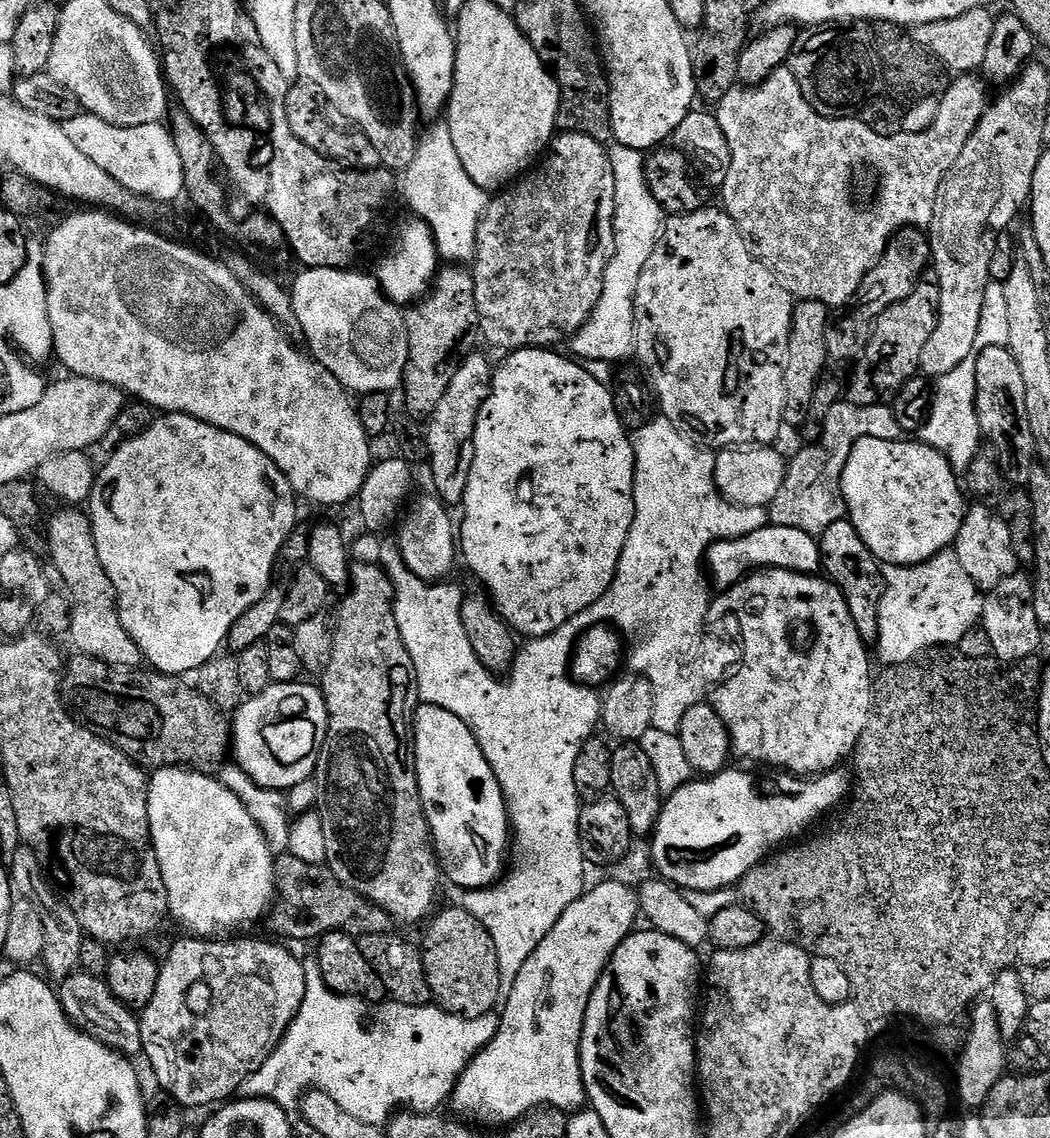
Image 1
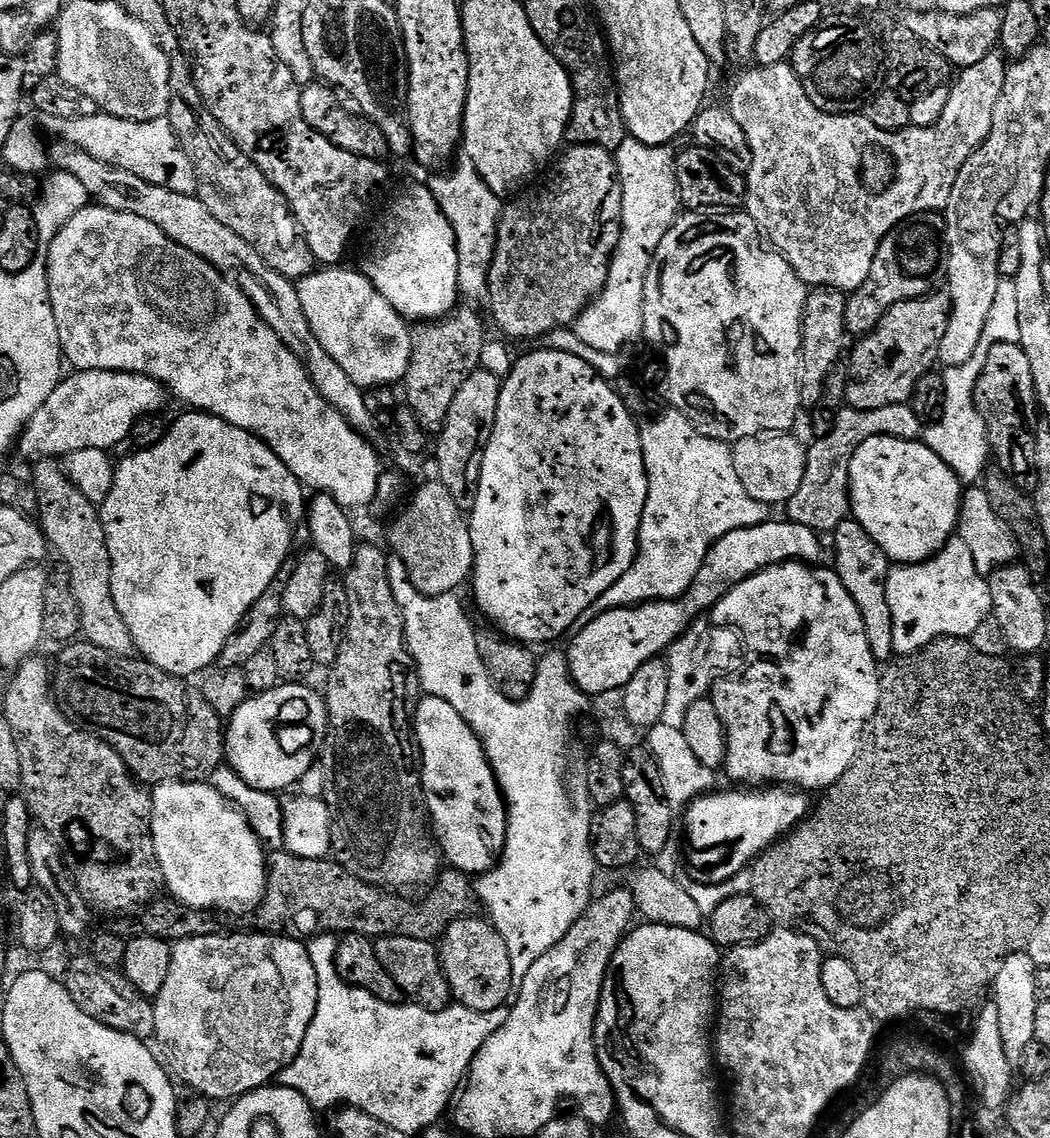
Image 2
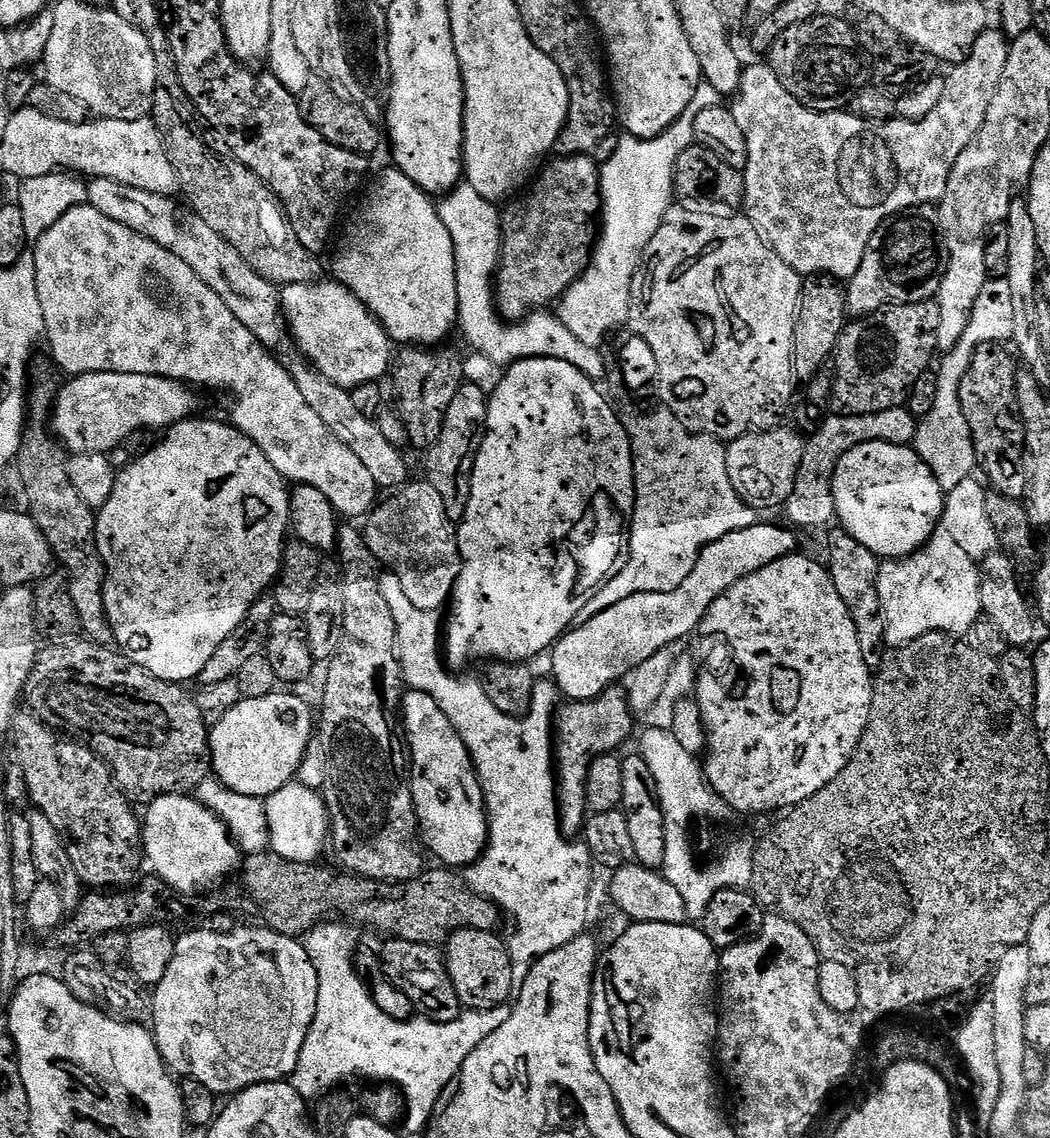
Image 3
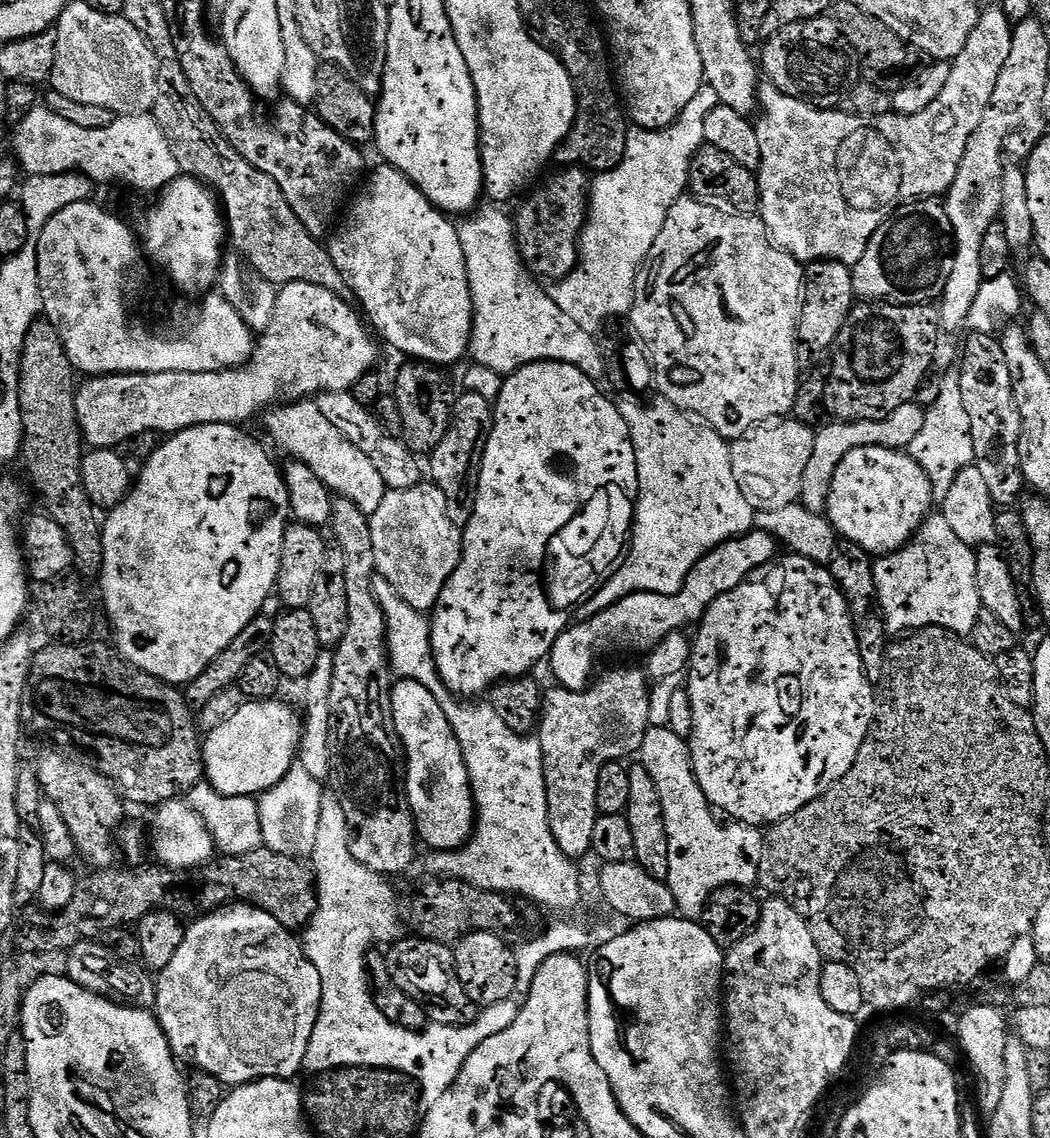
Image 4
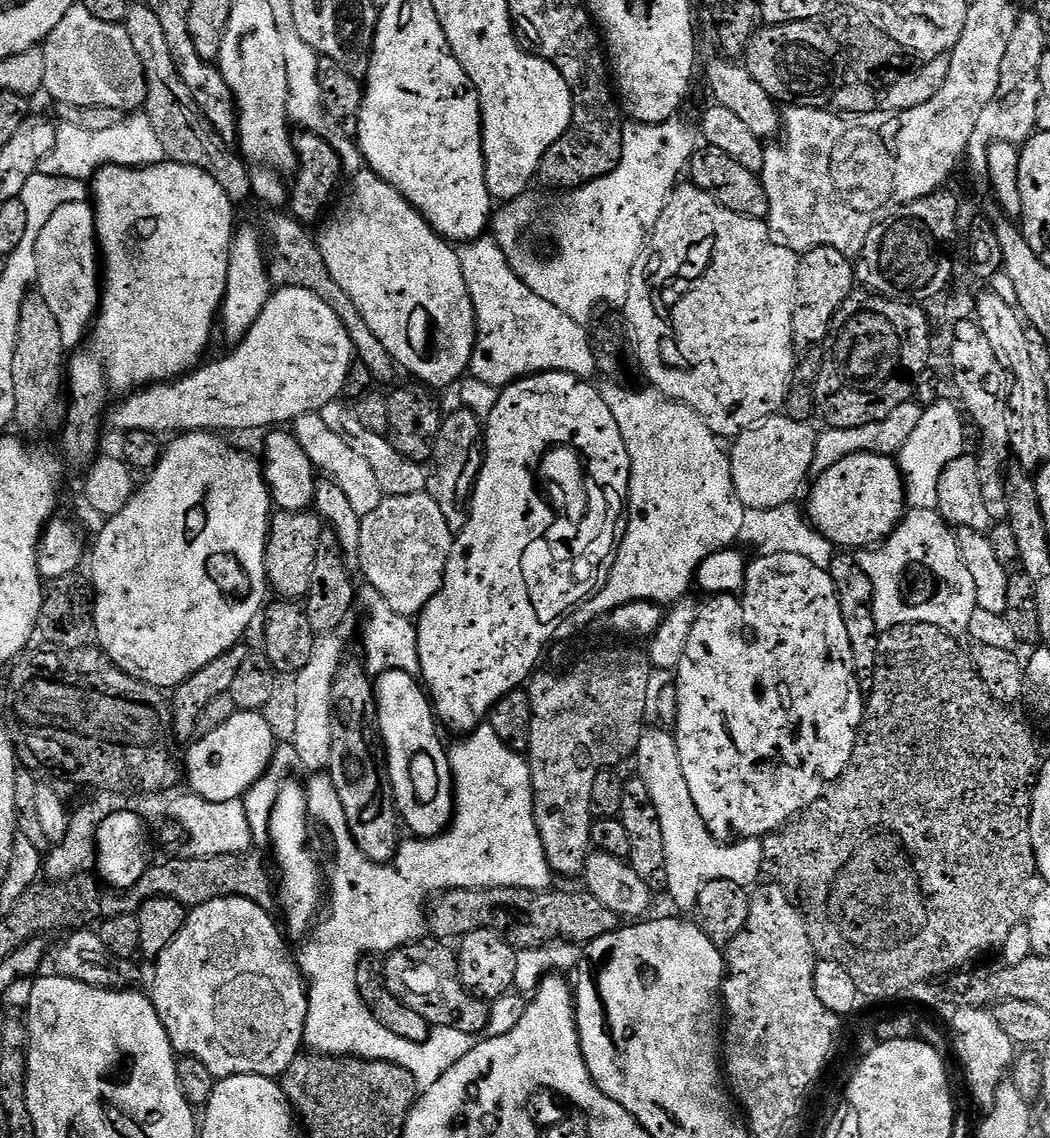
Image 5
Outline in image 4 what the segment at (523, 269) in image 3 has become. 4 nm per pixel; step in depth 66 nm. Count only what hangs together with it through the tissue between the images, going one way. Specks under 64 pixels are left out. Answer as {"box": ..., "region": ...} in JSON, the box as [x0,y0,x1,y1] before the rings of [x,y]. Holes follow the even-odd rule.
{"box":[514,166,589,282],"region":[[[580,166],[560,171],[564,172],[558,173],[545,188],[538,189],[514,216],[516,246],[525,268],[548,282],[560,281],[576,268],[580,235],[589,214],[589,173]]]}

